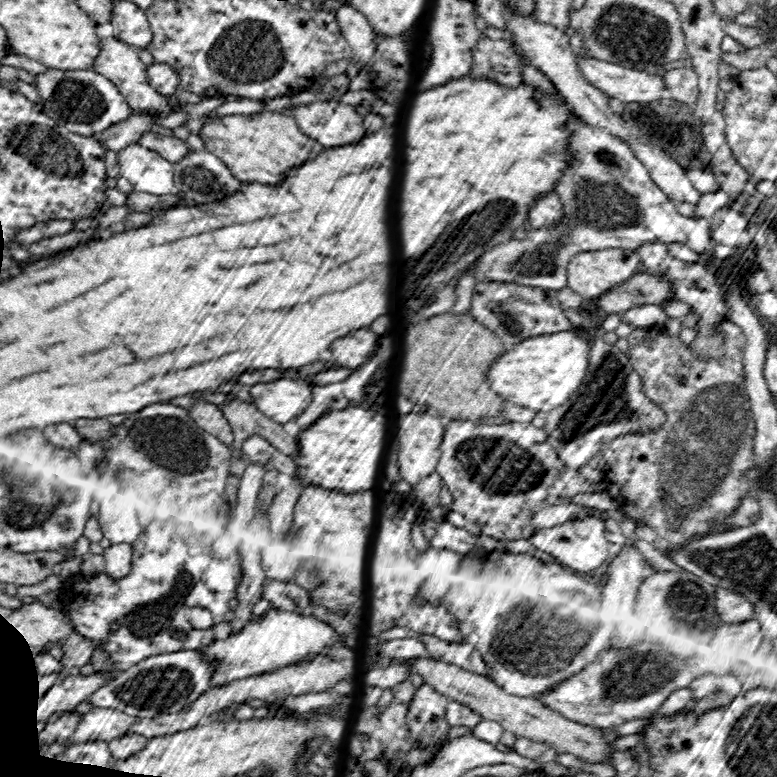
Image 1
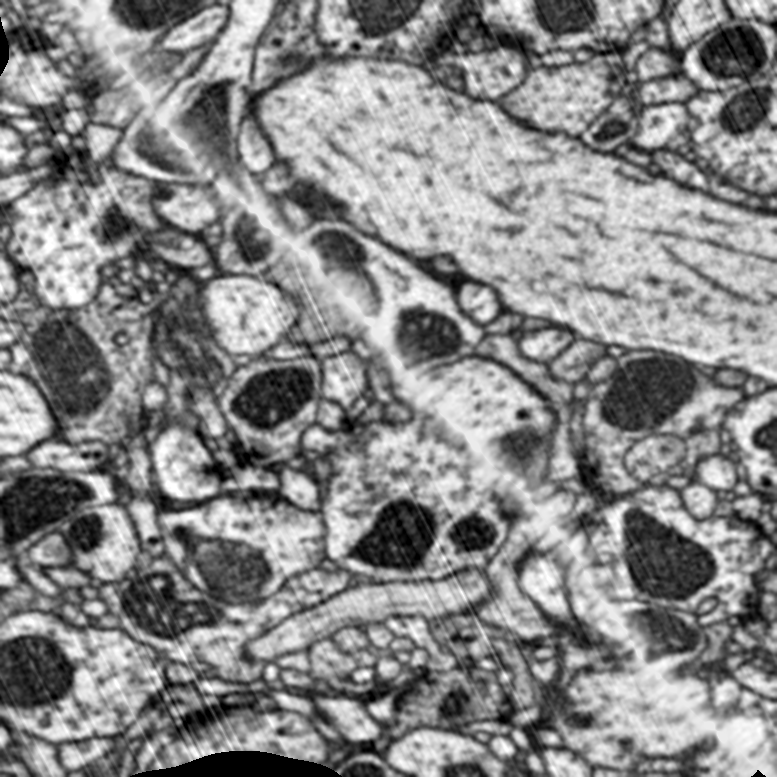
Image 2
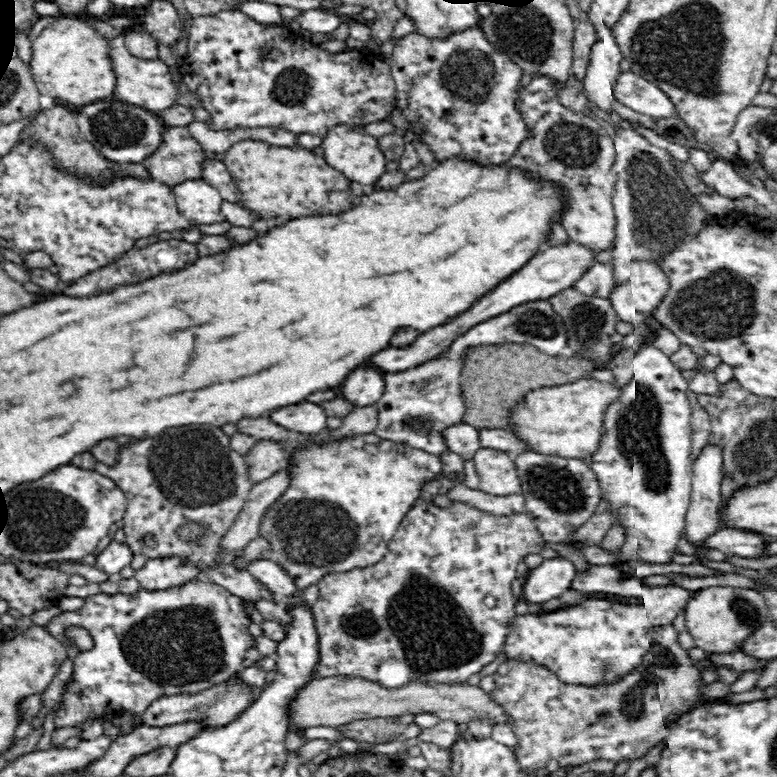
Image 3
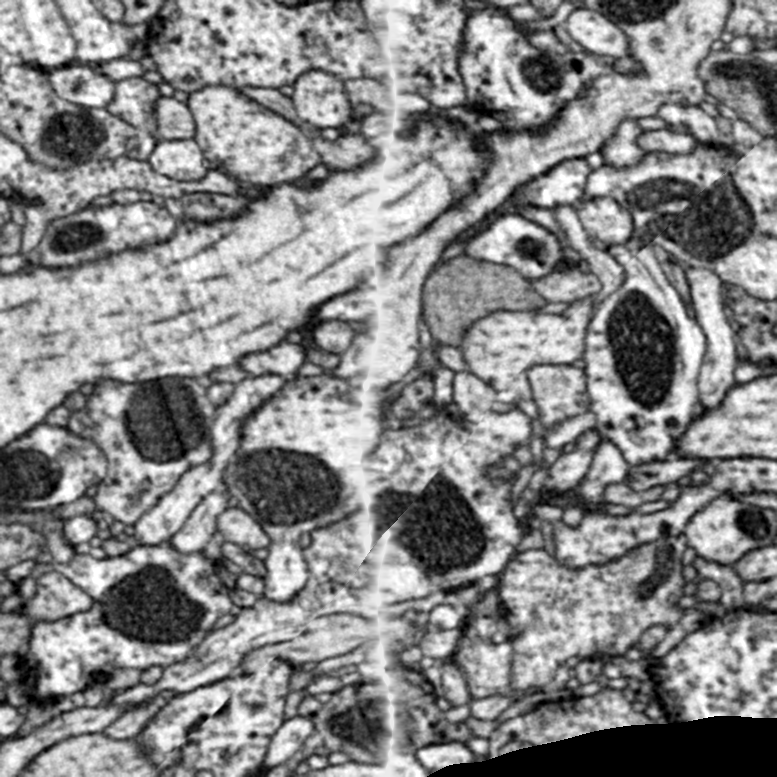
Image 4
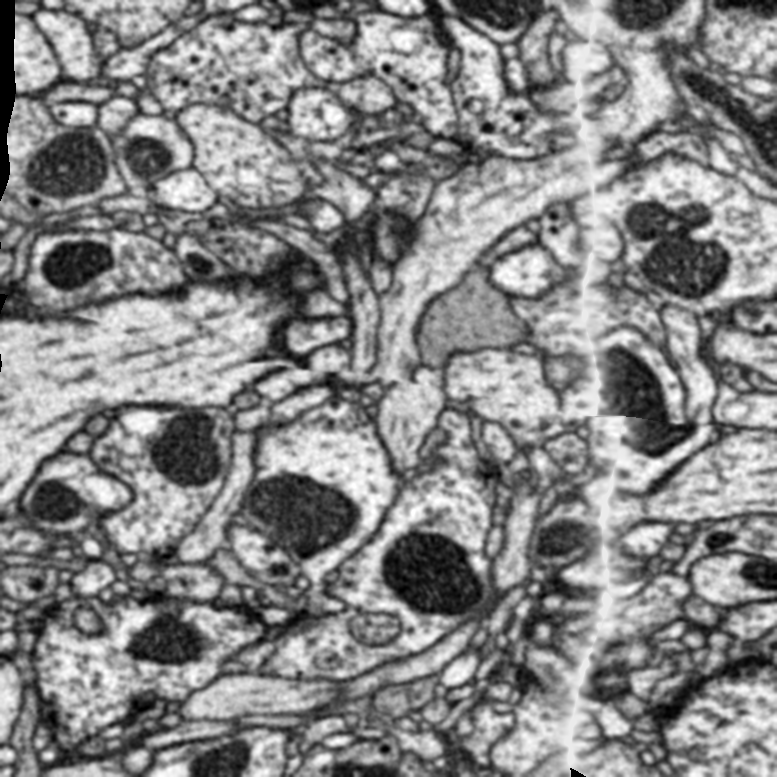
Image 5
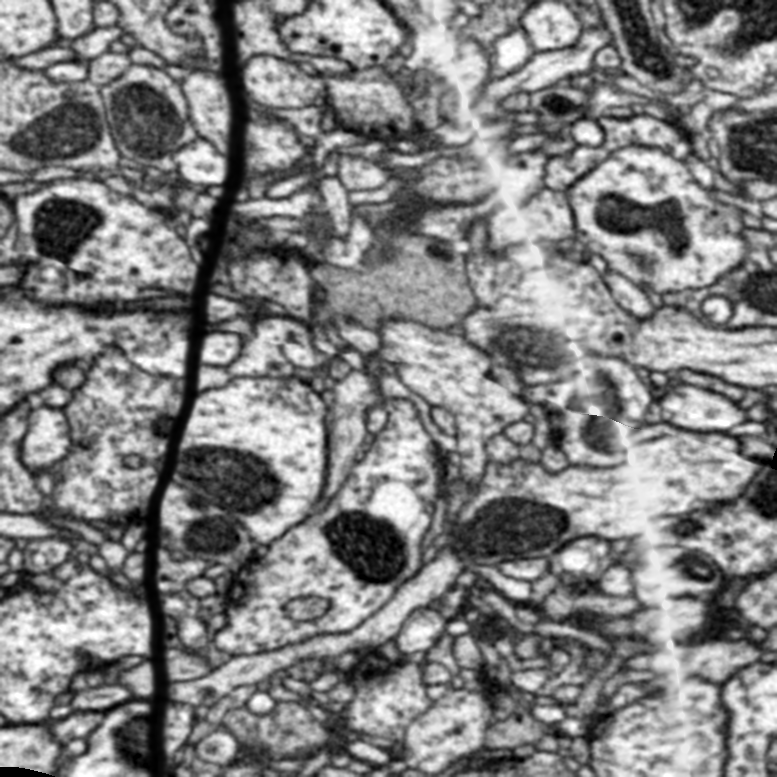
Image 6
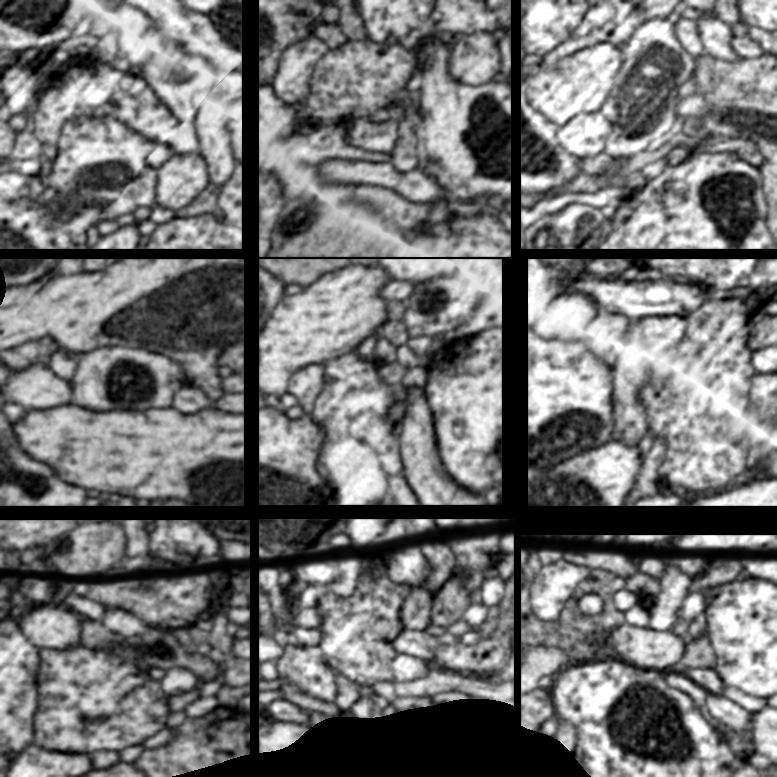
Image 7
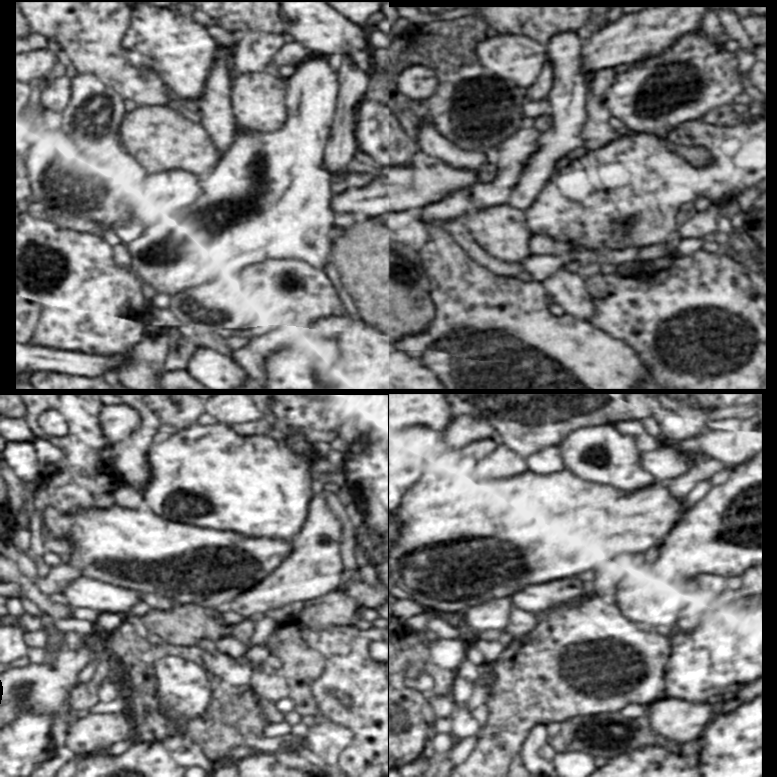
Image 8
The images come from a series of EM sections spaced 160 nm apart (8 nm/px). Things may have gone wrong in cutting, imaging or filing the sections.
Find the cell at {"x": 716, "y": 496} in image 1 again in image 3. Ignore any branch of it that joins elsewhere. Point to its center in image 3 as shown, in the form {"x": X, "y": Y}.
{"x": 756, "y": 434}

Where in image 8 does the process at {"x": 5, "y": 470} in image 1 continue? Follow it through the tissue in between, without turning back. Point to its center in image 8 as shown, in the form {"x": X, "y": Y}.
{"x": 22, "y": 457}

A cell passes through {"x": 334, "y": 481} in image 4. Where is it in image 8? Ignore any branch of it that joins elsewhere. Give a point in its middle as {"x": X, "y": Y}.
{"x": 206, "y": 475}

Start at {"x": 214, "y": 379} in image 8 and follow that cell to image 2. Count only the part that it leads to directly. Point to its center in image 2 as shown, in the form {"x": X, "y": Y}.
{"x": 543, "y": 346}

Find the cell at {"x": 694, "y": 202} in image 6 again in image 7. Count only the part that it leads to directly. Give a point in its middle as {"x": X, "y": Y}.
{"x": 100, "y": 159}

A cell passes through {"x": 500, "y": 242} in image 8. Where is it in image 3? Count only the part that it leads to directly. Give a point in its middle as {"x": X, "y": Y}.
{"x": 641, "y": 284}

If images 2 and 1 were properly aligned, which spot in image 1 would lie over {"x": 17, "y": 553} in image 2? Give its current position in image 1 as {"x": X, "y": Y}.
{"x": 758, "y": 618}

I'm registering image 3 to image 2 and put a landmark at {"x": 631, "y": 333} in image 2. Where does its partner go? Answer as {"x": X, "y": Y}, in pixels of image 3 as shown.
{"x": 219, "y": 410}

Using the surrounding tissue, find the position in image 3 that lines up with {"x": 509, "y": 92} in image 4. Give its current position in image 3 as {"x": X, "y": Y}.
{"x": 536, "y": 167}

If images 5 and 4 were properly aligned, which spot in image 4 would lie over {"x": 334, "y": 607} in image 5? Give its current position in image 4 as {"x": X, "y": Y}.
{"x": 301, "y": 579}

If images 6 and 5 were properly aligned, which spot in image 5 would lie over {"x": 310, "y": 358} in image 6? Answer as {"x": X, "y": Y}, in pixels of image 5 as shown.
{"x": 353, "y": 385}

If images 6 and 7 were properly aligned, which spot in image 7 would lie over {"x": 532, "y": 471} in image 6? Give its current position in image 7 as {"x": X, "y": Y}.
{"x": 214, "y": 425}

